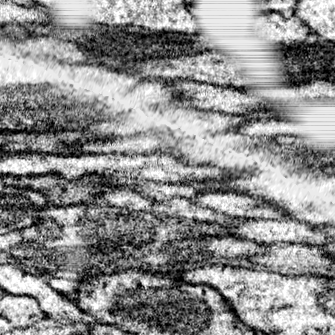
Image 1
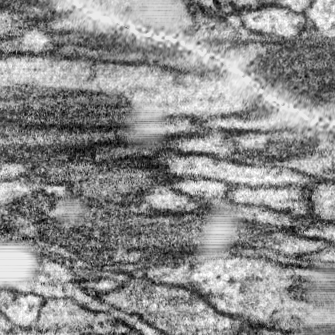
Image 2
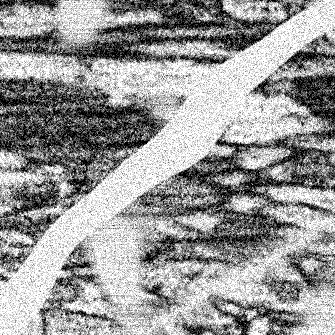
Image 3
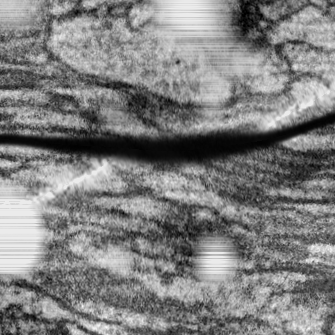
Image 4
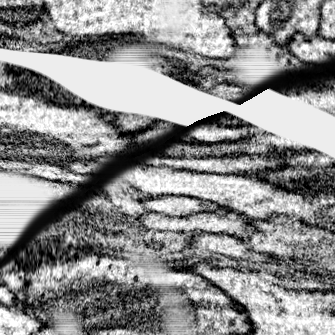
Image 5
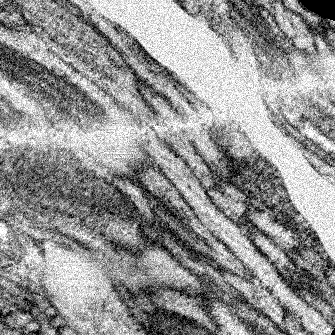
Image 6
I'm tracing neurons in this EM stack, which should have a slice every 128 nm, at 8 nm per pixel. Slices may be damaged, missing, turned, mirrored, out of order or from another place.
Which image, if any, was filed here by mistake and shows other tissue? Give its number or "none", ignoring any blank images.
none

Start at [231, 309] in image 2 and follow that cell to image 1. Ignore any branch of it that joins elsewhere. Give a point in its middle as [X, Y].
[290, 308]

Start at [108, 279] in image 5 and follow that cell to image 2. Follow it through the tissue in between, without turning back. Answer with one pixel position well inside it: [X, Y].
[183, 315]

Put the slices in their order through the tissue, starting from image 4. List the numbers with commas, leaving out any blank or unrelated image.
4, 6, 5, 1, 2, 3

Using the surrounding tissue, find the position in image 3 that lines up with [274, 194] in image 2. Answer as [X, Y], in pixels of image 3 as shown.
[275, 211]

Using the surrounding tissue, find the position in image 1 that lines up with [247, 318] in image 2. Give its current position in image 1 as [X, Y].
[249, 320]

